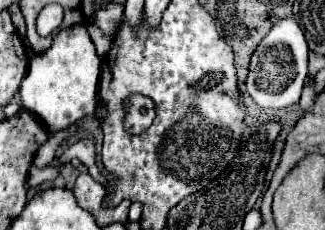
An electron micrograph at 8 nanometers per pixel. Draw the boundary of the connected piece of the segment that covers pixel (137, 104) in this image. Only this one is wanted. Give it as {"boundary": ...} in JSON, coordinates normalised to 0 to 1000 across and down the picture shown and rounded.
{"boundary":[[[400,417],[388,565],[406,583],[431,583],[455,565],[468,522],[474,522],[474,443],[449,417]]]}

